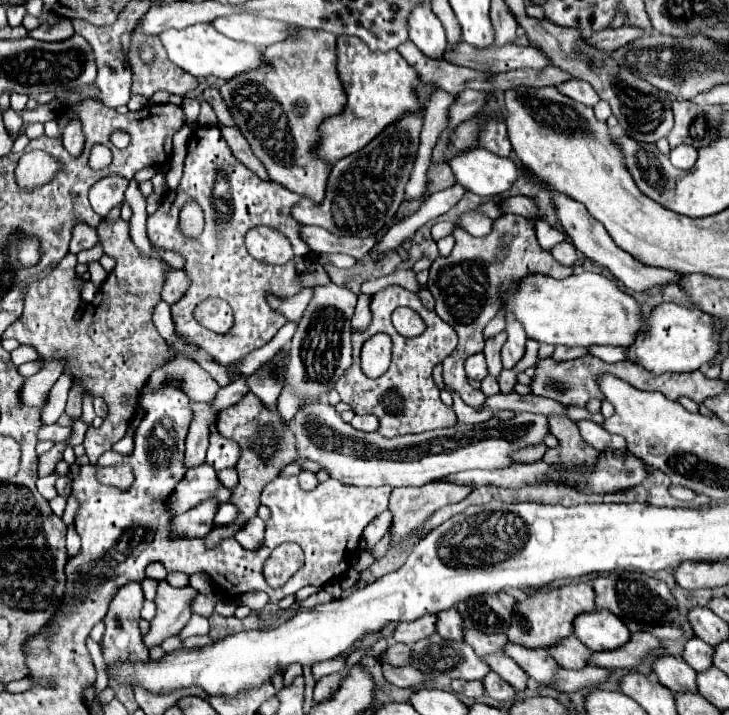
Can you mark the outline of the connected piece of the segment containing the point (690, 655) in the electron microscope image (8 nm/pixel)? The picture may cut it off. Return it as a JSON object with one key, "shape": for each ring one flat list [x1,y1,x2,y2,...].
{"shape":[[689,638,683,646,683,660,697,672,711,668,711,646,699,638]]}

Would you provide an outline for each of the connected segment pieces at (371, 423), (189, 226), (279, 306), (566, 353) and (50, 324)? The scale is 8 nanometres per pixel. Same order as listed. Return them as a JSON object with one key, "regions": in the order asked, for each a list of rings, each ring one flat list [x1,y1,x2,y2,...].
{"regions":[[[357,414,351,420,351,426,357,430,363,430,363,432,375,432,375,430,379,430,379,420,377,420,377,416,359,416]],[[195,202,185,204,185,208,181,212,181,228,191,238,196,238,201,234,203,230,203,212]],[[303,288,301,292,297,292,295,296,289,296,289,298,279,298,273,294,267,294,267,304,275,312,283,314,289,322,297,322,303,316,301,312,307,308,307,304,311,300,311,292,313,292,313,288]],[[557,346,553,358,555,360,577,360,577,358,581,358,585,354,589,354,587,348,563,348,563,346]],[[103,218,96,231,104,254,117,260,115,270,103,282,103,292,101,292,103,300,97,302,95,298,79,320,73,320,69,316,69,306,67,308,63,306,65,298,61,298,61,290,55,292,53,288,53,292,47,292,47,302,45,302,45,294,43,294,45,284,61,282,61,270,65,270,65,258,63,258,57,264,57,268,53,268,51,274,27,286,23,316,15,324,11,324,11,328,5,332,5,338,15,338,21,344,33,346,43,362,67,358,67,370,71,370,75,378,83,380,85,392,91,394,93,398,95,396,103,398,108,408,107,418,99,428,87,430,85,454,89,456,89,462,97,468,97,478,105,486,127,490,133,484,131,466,127,464,127,478,121,478,125,466,121,464,99,466,97,460,103,452,111,450,111,446,126,435,127,428,139,408,141,390,147,384,151,372,161,368,167,360,173,358,171,356,173,350,159,336,151,320,153,308,161,300,161,288,165,284,169,266,159,258,141,254,131,242,127,222,121,218,119,220]]]}

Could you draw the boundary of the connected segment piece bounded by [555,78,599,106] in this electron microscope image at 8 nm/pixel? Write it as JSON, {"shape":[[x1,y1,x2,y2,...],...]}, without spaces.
{"shape":[[567,80,563,84,557,84,555,86,563,96,569,96,571,100,575,102,581,102,581,104,587,104,587,106,595,106,599,102,599,96,597,92,591,88,591,84,587,84,585,80]]}

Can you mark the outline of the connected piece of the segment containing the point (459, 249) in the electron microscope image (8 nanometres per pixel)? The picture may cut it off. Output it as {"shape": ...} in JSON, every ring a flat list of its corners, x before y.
{"shape":[[505,214,493,222,493,230,487,236,467,236,461,228,455,228,455,246,449,258,437,258,429,270,427,288,435,298,435,312,445,320,459,336,459,344,453,354,443,362,443,380,461,394,467,406,479,408,485,394,467,382,465,360,483,350,483,328,497,314,503,304,503,296,515,288,527,274,545,274,551,278,567,278,573,268,561,266,551,252,543,250,535,240,535,220,523,220,515,214]]}

